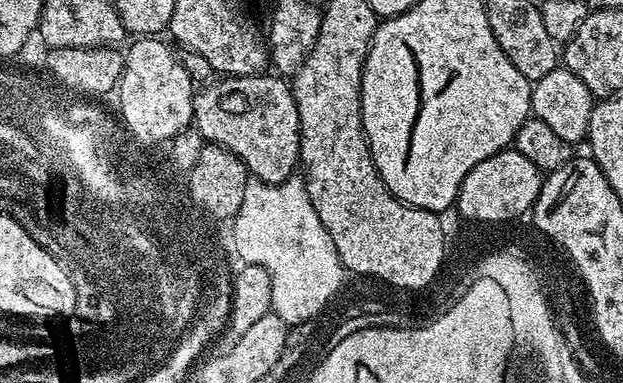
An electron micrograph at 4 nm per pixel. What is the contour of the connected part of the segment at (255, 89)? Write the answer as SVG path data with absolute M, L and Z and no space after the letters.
M261 74L259 76L224 76L223 78L212 80L211 83L205 83L194 95L192 119L194 121L194 127L200 132L204 142L217 144L218 147L224 147L230 154L238 157L248 168L249 173L251 173L255 179L261 180L263 184L281 184L283 180L288 180L294 175L300 164L300 119L298 118L298 106L292 93L291 83L279 75L268 75L269 74Z

